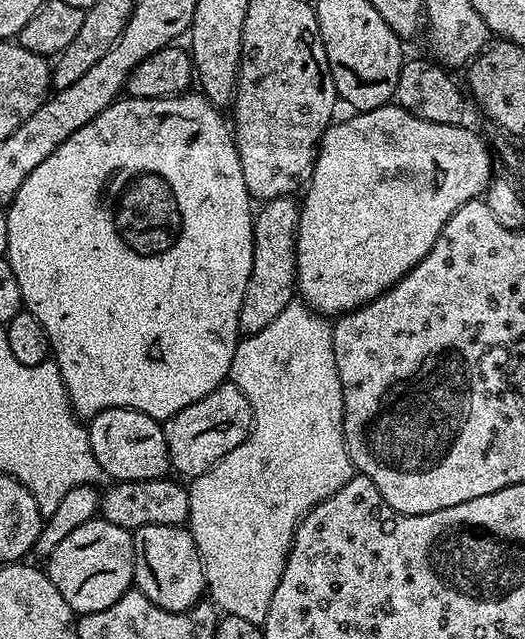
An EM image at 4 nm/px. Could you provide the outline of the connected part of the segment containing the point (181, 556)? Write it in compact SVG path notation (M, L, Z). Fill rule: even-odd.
M146 525L137 527L132 531L132 544L134 545L132 577L135 590L141 591L147 599L154 601L154 605L167 611L189 611L194 604L201 602L206 591L203 562L200 560L199 549L196 548L194 537L187 526Z

